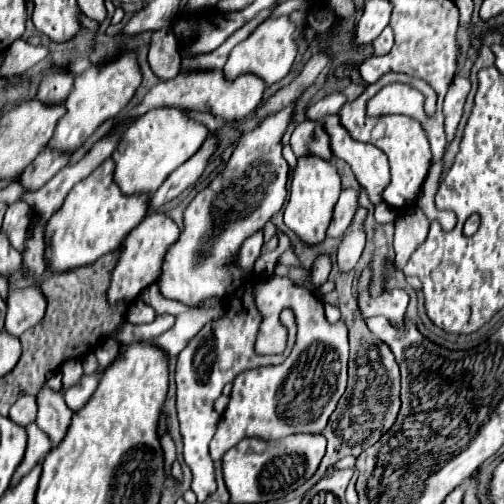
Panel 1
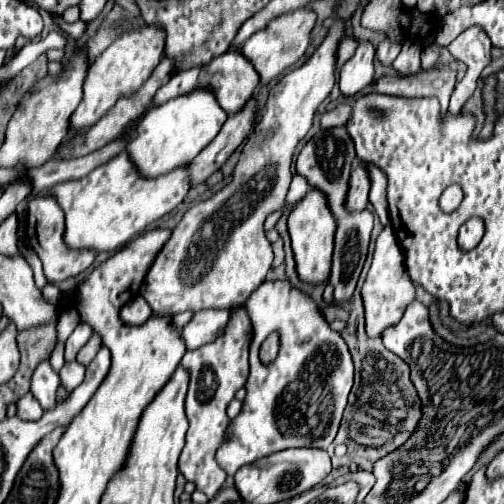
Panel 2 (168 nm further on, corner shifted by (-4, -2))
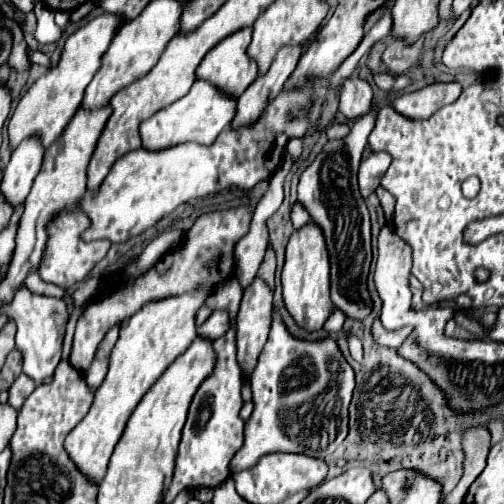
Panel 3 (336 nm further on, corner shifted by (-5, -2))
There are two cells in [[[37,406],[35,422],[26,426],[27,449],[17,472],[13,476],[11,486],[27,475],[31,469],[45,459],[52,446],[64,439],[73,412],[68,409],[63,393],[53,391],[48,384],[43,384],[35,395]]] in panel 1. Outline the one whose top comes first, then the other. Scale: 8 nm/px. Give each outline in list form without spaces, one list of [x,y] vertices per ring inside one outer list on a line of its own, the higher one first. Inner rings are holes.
[[[43,384],[35,395],[37,406],[35,422],[40,430],[48,435],[51,445],[58,445],[64,439],[73,412],[68,409],[63,393],[53,391],[48,384]]]
[[[36,422],[26,426],[25,431],[28,437],[25,459],[22,460],[21,466],[13,476],[11,486],[14,486],[23,475],[27,475],[36,464],[45,459],[46,454],[53,446],[48,435],[40,430]]]

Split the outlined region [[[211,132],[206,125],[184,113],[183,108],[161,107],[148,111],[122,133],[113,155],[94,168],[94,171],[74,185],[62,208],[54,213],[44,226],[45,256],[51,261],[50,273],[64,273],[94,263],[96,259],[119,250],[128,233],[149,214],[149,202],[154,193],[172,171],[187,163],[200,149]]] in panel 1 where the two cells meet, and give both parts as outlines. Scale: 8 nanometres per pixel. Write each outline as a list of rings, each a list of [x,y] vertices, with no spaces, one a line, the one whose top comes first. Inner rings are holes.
[[[161,107],[148,111],[122,133],[111,159],[115,162],[114,182],[123,194],[153,194],[172,171],[187,163],[211,132],[206,125],[184,113],[183,108]]]
[[[111,158],[105,159],[103,163],[94,168],[94,171],[74,185],[69,192],[62,208],[54,213],[49,223],[44,226],[45,256],[51,261],[50,273],[64,273],[77,267],[94,263],[96,259],[119,250],[128,233],[135,229],[139,223],[149,214],[149,202],[151,194],[126,195],[119,190],[114,182],[115,162]]]

